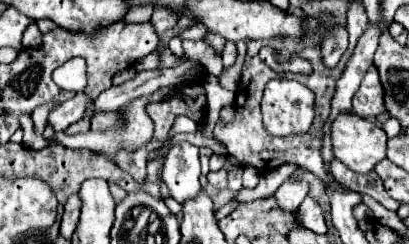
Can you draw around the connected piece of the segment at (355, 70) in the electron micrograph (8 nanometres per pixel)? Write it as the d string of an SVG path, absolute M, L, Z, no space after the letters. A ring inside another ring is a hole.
M369 25L369 33L365 33L365 37L361 37L361 41L357 43L357 49L353 51L341 79L337 81L335 97L331 101L329 121L333 121L333 117L337 117L337 113L351 111L351 97L359 89L359 85L361 85L365 73L369 71L369 67L373 65L373 55L375 55L375 49L377 49L379 33L381 31L377 27Z

